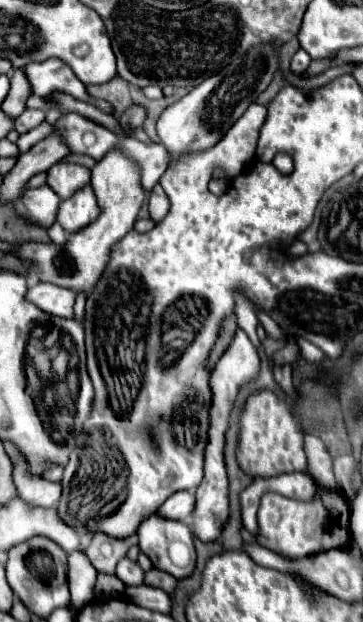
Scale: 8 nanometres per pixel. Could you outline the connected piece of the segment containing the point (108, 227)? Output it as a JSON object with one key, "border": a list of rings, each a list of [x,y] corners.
{"border":[[[118,148],[110,150],[94,168],[92,168],[92,188],[100,204],[100,216],[90,228],[70,236],[64,246],[58,244],[36,244],[28,242],[18,250],[18,256],[28,268],[38,270],[44,282],[52,282],[64,288],[74,288],[74,292],[90,292],[100,278],[100,272],[108,264],[108,254],[112,244],[134,228],[140,206],[144,204],[145,191],[140,182],[140,166],[134,158],[126,156]]]}

